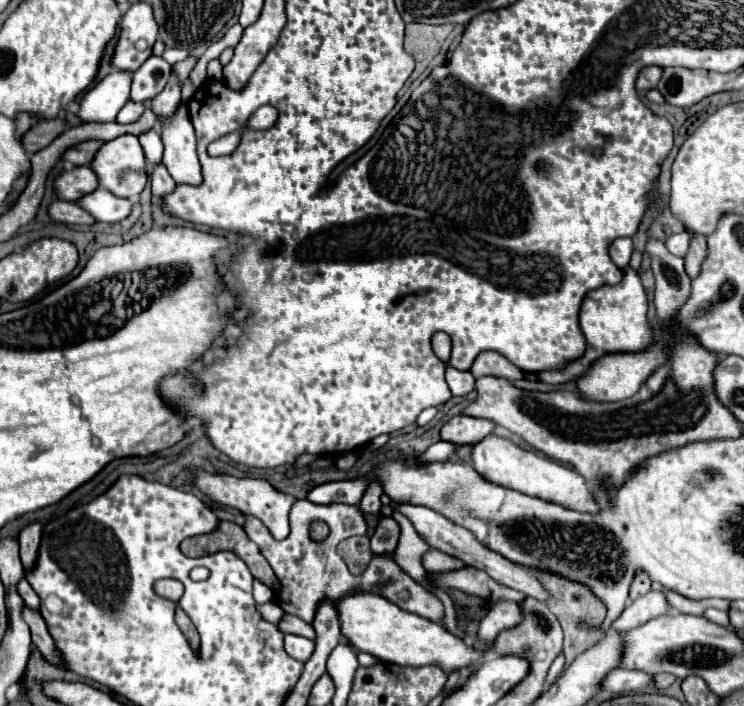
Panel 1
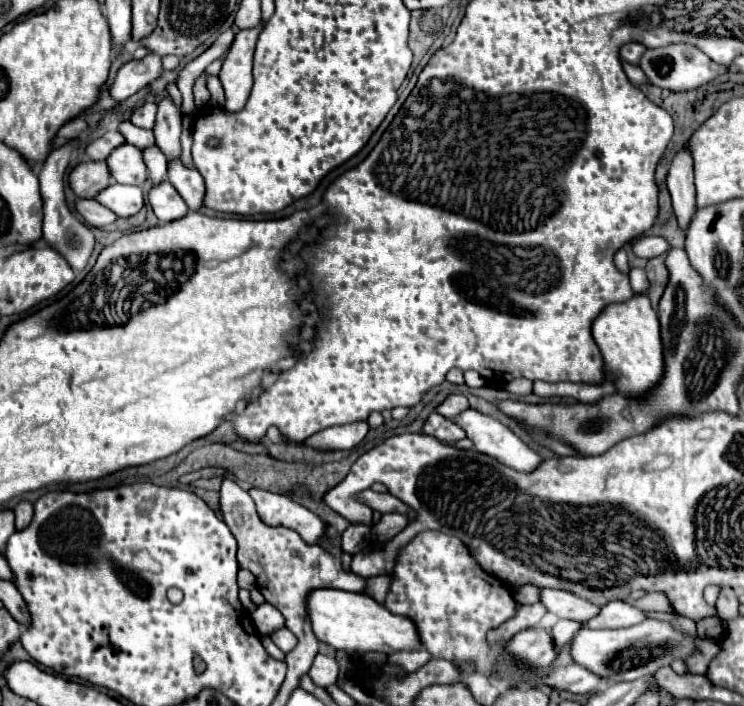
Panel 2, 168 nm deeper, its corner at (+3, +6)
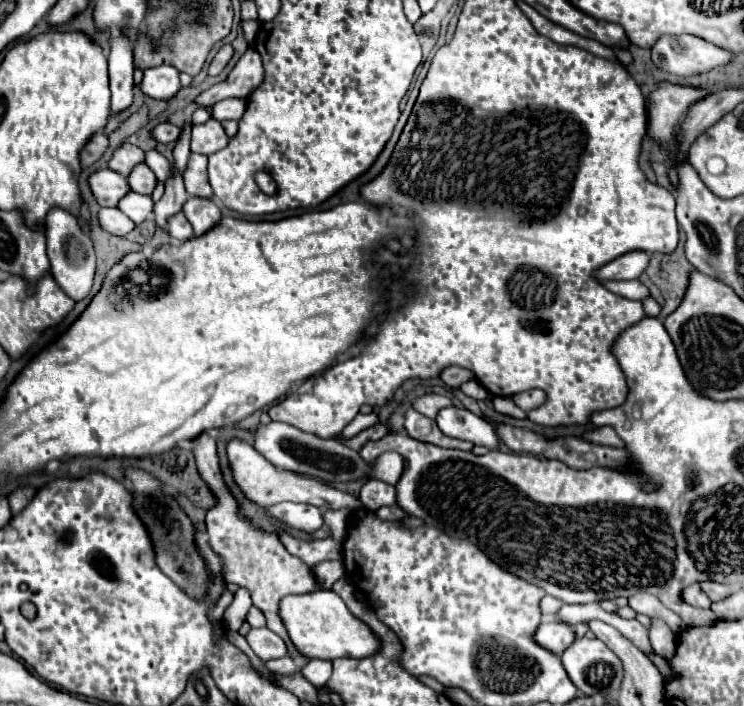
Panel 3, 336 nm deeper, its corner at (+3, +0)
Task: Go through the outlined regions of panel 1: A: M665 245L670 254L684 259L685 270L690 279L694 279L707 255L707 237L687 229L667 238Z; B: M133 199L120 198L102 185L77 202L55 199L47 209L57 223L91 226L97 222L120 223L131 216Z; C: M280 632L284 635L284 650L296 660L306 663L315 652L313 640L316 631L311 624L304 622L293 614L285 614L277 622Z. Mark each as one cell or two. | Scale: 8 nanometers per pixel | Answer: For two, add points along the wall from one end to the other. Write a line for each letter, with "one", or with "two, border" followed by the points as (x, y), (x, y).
A: two, border (687, 230), (691, 237), (683, 258)
B: two, border (77, 203), (87, 211), (97, 221)
C: two, border (285, 634), (302, 635), (312, 641)

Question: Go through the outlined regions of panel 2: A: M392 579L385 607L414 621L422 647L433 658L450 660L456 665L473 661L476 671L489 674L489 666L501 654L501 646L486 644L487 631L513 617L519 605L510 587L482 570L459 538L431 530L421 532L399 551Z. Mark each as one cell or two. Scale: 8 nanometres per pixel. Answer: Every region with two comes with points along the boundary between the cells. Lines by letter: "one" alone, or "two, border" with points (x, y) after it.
A: one

